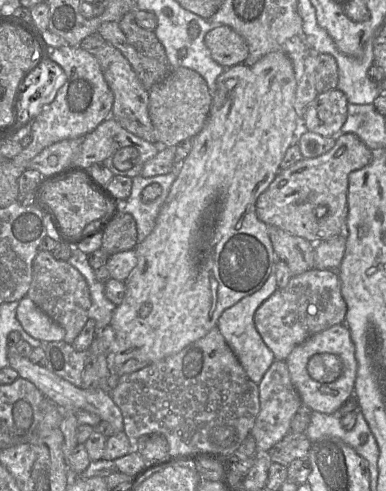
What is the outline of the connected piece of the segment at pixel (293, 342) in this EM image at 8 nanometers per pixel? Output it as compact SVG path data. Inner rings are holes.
M310 269L293 276L286 287L277 289L254 314L254 324L275 360L285 361L292 350L311 336L345 323L347 304L341 294L336 270Z

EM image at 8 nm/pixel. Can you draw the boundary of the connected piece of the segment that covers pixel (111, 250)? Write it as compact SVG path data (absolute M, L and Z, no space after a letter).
M122 211L107 227L102 236L102 249L109 255L135 249L137 227L132 215Z

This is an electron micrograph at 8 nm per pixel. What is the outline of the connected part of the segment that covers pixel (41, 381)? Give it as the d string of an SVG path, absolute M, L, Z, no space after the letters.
M8 346L7 356L9 366L17 371L19 377L33 383L46 398L52 400L63 412L85 410L98 415L101 420L110 423L115 432L124 431L122 413L112 400L109 391L105 391L102 388L85 389L76 387L67 380L51 372L46 367L34 364L28 357L21 356L16 347L9 348Z

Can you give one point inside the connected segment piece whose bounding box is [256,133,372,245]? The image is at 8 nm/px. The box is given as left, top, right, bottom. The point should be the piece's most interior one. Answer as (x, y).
(289, 203)

